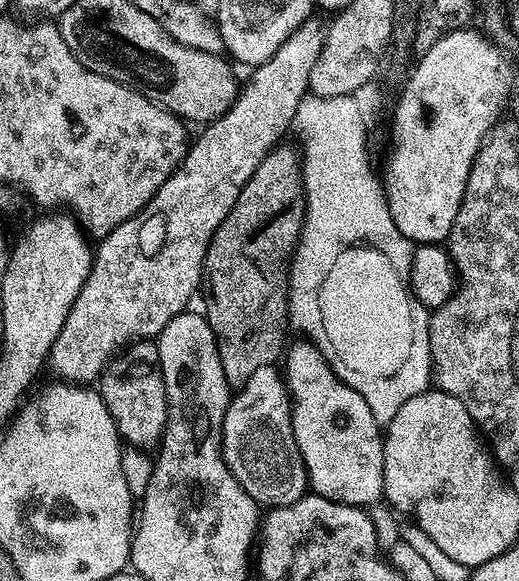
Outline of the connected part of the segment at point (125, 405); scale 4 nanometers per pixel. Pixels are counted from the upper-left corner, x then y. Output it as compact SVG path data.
M153 339L127 344L102 371L100 391L108 414L116 422L119 437L129 447L150 450L161 441L166 430L166 387L158 346Z

